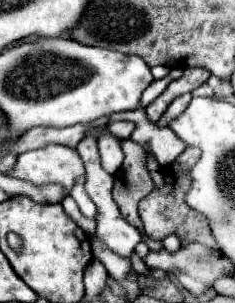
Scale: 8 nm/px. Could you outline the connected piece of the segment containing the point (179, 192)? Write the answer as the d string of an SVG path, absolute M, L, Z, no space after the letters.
M186 147L184 153L180 153L180 157L162 169L164 175L164 185L158 189L152 189L150 195L146 195L140 201L140 217L144 223L144 233L150 239L164 239L168 235L178 235L182 245L190 245L194 241L206 245L208 249L218 251L218 243L214 241L214 235L210 233L210 225L206 221L206 217L194 209L190 209L190 205L186 205L186 193L190 189L190 169L194 165L194 161L198 161L198 147Z

